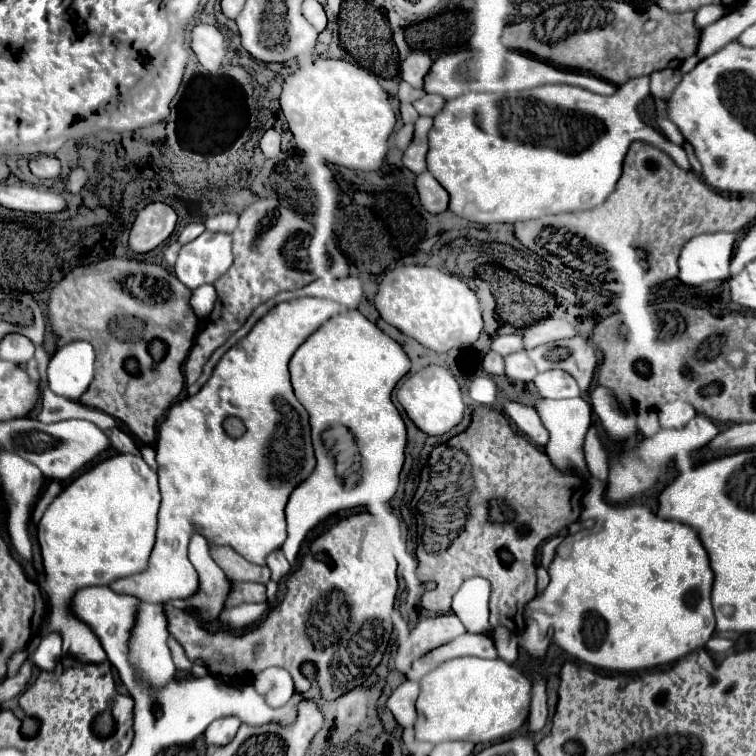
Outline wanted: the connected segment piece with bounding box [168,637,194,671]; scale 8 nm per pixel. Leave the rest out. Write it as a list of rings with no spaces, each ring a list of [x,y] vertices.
[[[170,637],[170,639],[168,639],[168,647],[170,647],[170,651],[172,651],[172,661],[174,661],[176,669],[190,671],[194,663],[192,663],[192,661],[186,657],[186,653],[184,653],[182,645],[180,645],[180,643],[178,643],[174,637]]]

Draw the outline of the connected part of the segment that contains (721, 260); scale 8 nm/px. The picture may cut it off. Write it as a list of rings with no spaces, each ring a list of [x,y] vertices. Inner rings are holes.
[[[706,233],[692,237],[680,251],[678,267],[682,273],[682,283],[702,285],[716,279],[730,277],[730,257],[738,233]]]

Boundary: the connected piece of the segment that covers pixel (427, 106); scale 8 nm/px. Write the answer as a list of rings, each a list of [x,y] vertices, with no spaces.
[[[424,95],[424,97],[420,97],[418,101],[414,101],[412,105],[416,107],[416,111],[418,111],[420,115],[434,117],[434,115],[444,107],[444,103],[446,103],[446,99],[440,97],[440,95]]]

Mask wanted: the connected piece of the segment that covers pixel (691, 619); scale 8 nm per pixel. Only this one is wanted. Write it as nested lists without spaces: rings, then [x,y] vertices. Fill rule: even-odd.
[[[591,477],[588,481],[588,489],[582,499],[582,511],[580,521],[586,519],[594,519],[596,525],[592,529],[580,529],[574,535],[568,535],[556,549],[556,557],[548,567],[548,575],[550,575],[550,583],[548,587],[534,597],[524,611],[524,619],[526,619],[526,629],[520,637],[520,647],[524,647],[534,659],[544,659],[548,645],[550,643],[558,643],[560,649],[564,649],[568,655],[572,655],[576,661],[596,667],[596,669],[606,669],[606,671],[640,671],[640,669],[650,669],[650,667],[658,667],[658,665],[666,665],[674,663],[676,659],[684,657],[686,653],[704,647],[706,641],[712,637],[714,633],[714,613],[712,613],[712,605],[710,605],[710,591],[712,591],[712,581],[714,581],[714,573],[710,569],[710,561],[708,561],[708,553],[704,551],[702,543],[698,541],[698,535],[688,527],[682,525],[678,521],[666,521],[656,517],[648,507],[638,507],[636,504],[611,505],[605,501],[600,495],[599,490],[604,489],[604,483]],[[552,627],[554,631],[554,639],[548,639],[548,629]]]

